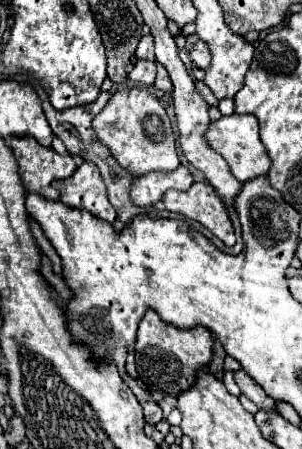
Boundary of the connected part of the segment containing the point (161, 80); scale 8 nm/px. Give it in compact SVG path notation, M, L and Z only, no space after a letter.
M156 61L156 67L158 67L158 75L156 75L156 81L154 81L154 87L160 89L160 91L166 91L170 93L172 91L172 83L170 83L170 77L166 75L166 69Z

